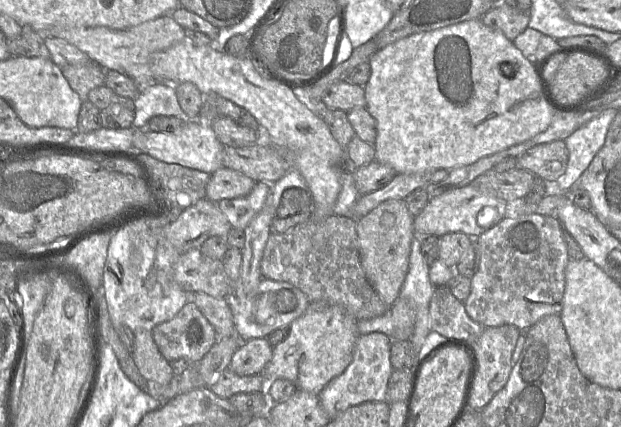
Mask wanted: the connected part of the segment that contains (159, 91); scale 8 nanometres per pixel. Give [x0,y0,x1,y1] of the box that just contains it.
[133,83,185,129]

